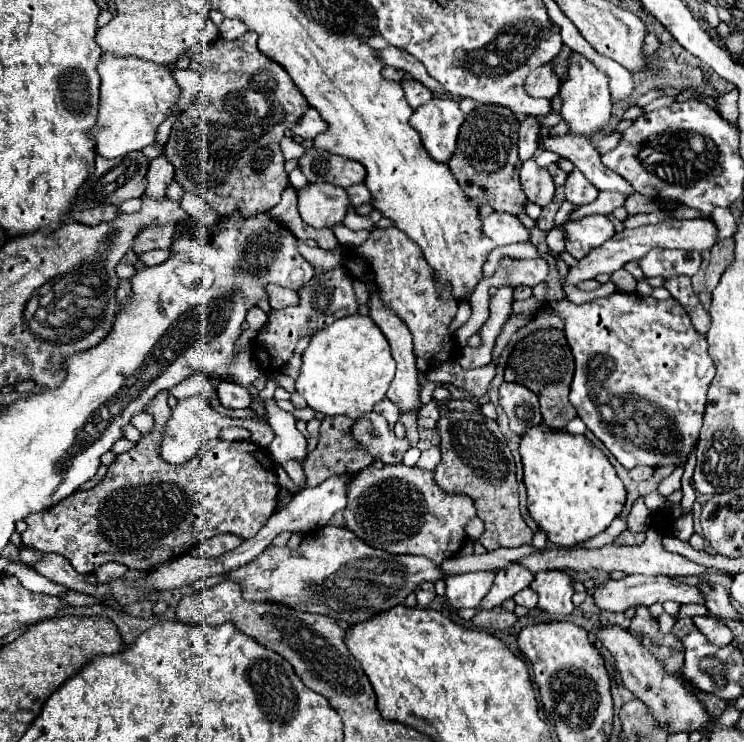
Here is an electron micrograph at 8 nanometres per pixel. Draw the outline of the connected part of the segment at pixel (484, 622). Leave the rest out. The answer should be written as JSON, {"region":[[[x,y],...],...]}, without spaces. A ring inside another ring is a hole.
{"region":[[[492,608],[492,610],[480,610],[472,618],[474,626],[478,628],[494,628],[494,630],[504,630],[510,628],[516,622],[516,614],[512,610],[504,608]]]}

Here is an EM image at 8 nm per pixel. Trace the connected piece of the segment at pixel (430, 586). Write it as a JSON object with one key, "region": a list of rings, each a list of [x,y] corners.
{"region":[[[422,582],[422,584],[416,588],[416,596],[418,596],[418,606],[420,606],[420,608],[426,608],[426,606],[436,598],[434,582]]]}

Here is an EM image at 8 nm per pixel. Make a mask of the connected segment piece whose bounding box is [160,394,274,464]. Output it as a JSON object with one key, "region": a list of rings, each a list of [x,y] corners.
{"region":[[[196,394],[196,396],[188,396],[188,398],[184,398],[184,400],[178,400],[176,408],[172,410],[172,416],[170,416],[168,424],[166,424],[166,432],[164,432],[164,440],[162,440],[160,454],[162,454],[162,458],[164,458],[166,462],[170,462],[170,464],[182,464],[182,462],[190,460],[202,444],[206,444],[206,442],[212,440],[212,438],[218,438],[218,436],[220,436],[220,430],[232,428],[232,426],[244,426],[244,428],[252,430],[252,432],[254,432],[254,442],[260,444],[260,446],[270,446],[270,442],[272,442],[272,438],[274,438],[274,432],[270,430],[268,424],[260,424],[260,422],[256,422],[256,420],[228,418],[228,416],[216,412],[216,410],[208,404],[206,398],[202,398],[202,396],[198,396],[198,394]]]}

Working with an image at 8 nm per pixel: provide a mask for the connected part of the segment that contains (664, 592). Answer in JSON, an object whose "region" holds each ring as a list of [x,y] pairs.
{"region":[[[634,574],[634,576],[626,576],[622,580],[608,580],[604,584],[600,584],[594,592],[594,600],[596,604],[602,608],[602,610],[612,610],[612,612],[624,612],[632,606],[638,606],[638,604],[646,604],[646,606],[652,606],[656,602],[668,602],[668,600],[674,600],[678,604],[686,604],[686,602],[694,602],[694,604],[706,604],[704,596],[702,596],[702,590],[696,588],[696,586],[688,586],[688,584],[682,584],[678,582],[676,578],[672,576],[644,576],[644,574]]]}

